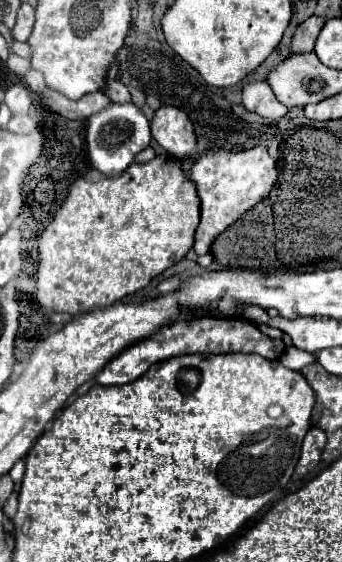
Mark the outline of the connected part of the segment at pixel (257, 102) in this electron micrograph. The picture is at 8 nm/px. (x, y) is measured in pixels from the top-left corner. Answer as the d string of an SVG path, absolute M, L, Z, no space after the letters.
M251 82L243 88L243 106L249 112L257 112L263 118L283 118L287 114L287 106L283 106L271 86L267 86L267 82Z

